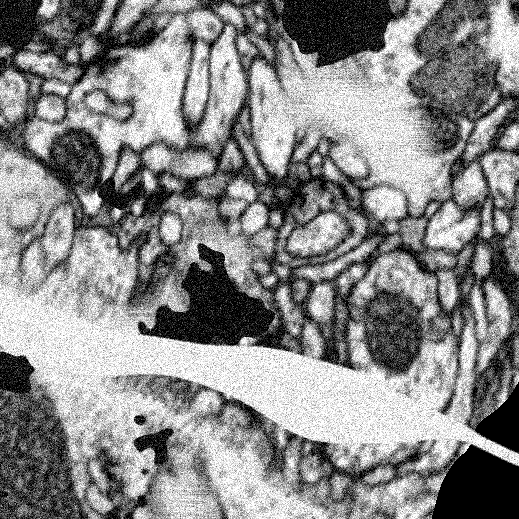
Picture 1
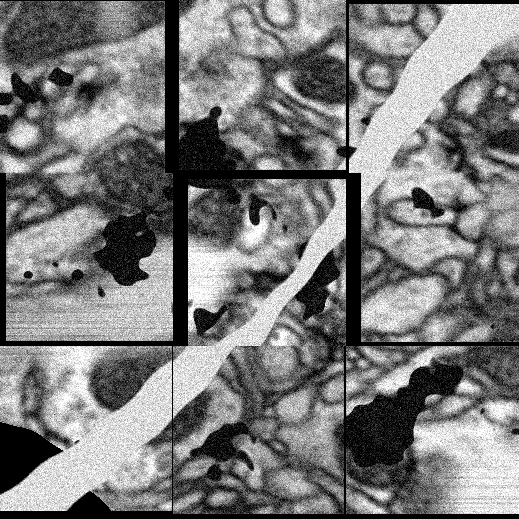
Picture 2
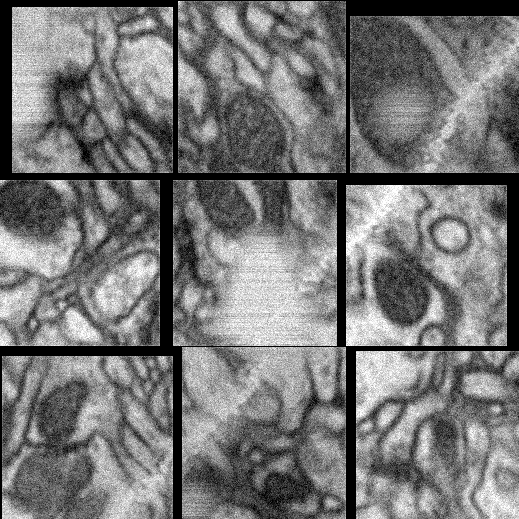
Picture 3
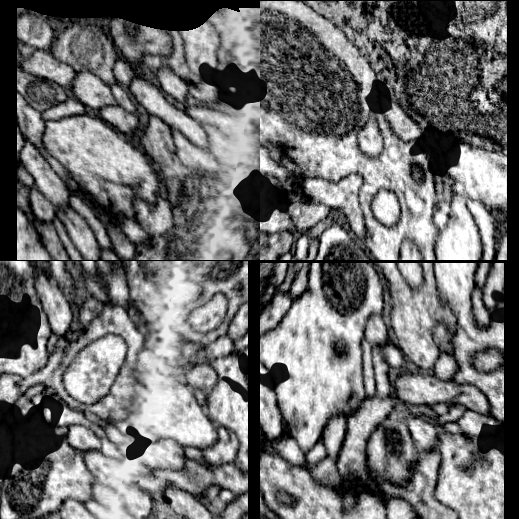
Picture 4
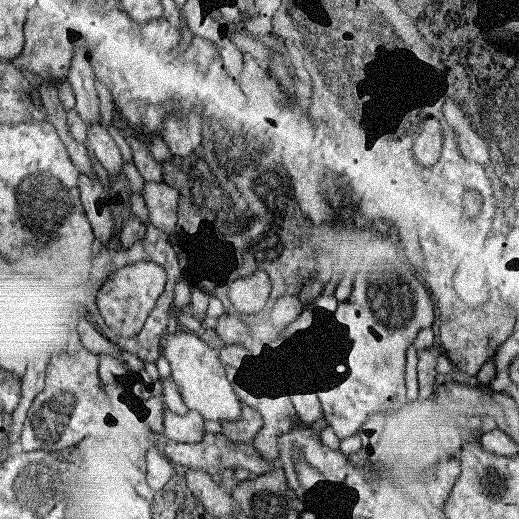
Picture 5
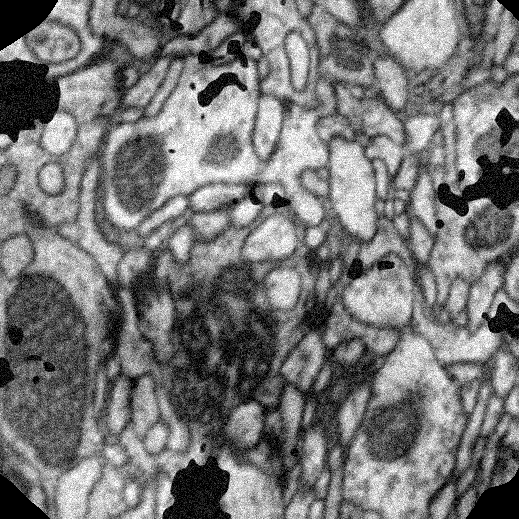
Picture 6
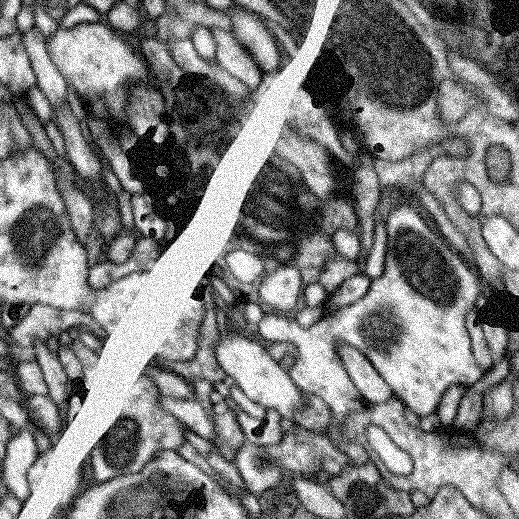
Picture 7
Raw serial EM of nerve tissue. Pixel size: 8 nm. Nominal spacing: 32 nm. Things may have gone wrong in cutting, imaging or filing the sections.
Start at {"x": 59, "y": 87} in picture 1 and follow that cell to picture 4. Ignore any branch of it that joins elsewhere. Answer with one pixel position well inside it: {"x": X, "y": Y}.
{"x": 394, "y": 357}

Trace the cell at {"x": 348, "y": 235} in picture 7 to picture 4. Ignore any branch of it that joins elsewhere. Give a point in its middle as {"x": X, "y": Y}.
{"x": 279, "y": 274}

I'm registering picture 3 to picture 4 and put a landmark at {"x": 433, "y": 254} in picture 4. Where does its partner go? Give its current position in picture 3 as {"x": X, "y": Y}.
{"x": 502, "y": 281}

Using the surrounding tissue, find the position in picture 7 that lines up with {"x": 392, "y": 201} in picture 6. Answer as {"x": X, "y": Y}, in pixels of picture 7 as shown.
{"x": 224, "y": 395}

